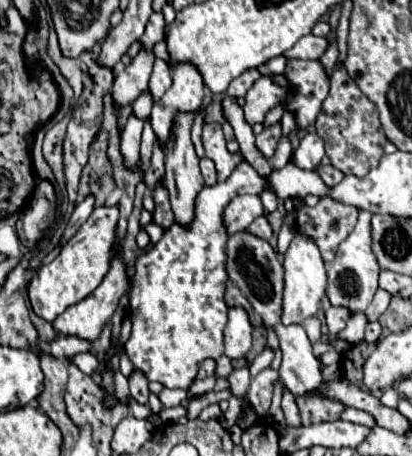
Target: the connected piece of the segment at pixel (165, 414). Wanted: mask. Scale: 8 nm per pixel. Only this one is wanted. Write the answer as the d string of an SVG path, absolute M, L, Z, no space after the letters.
M175 407L175 409L161 409L159 413L159 419L163 421L163 423L175 423L175 421L179 421L183 415L185 415L185 407Z

